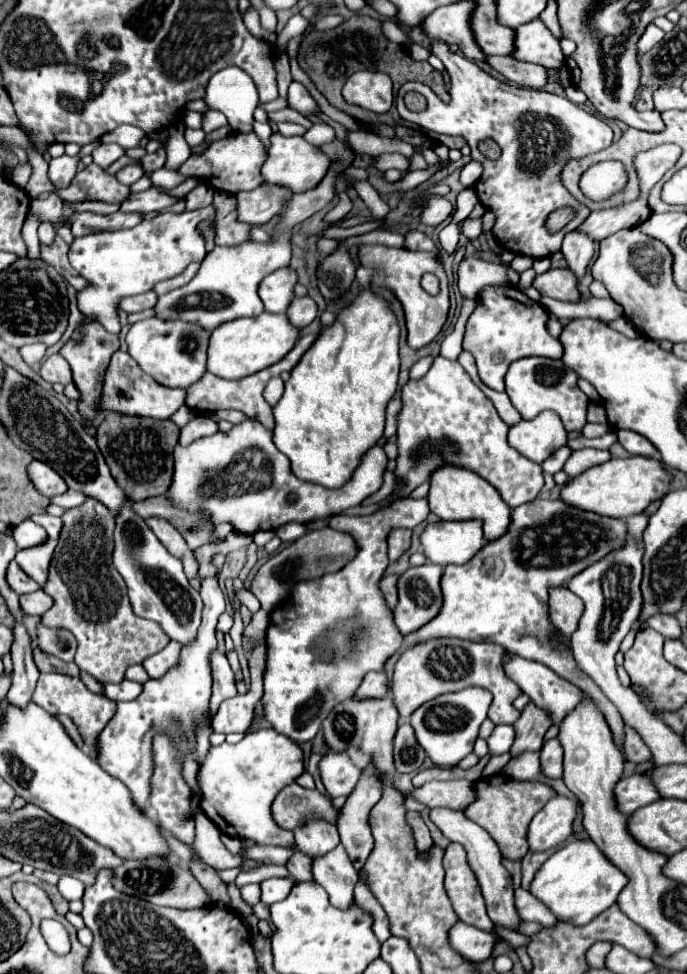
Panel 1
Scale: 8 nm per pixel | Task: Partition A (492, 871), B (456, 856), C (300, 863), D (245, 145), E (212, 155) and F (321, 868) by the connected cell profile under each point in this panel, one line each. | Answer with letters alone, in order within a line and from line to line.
A
B
C
D E
F

